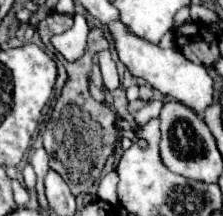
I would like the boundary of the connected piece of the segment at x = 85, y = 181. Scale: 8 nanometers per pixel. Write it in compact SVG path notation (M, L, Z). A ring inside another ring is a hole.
M94 30L94 44L86 46L84 56L78 58L78 62L64 62L68 80L62 88L62 94L54 106L54 112L44 132L44 148L50 156L50 168L56 170L68 182L72 194L86 192L86 186L92 186L100 178L102 168L116 146L116 136L118 136L118 130L114 126L116 116L110 108L96 102L88 90L92 56L106 48L108 48L108 42L104 34L100 30Z

